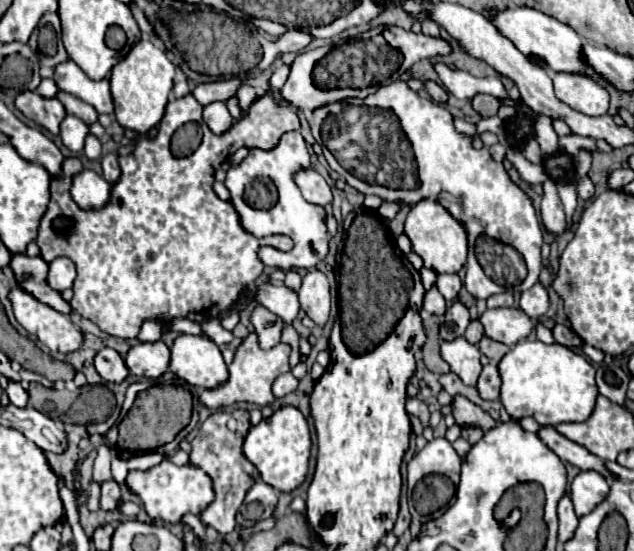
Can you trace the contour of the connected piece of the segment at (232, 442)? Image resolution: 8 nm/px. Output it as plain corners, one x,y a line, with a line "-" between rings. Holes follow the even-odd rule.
216,411
212,413
202,425
198,435
192,439
192,451
190,451
190,465
204,469
204,473
208,473
208,477
212,479
214,485
214,501
198,515
202,525
206,527
214,527
218,533
230,533
236,527
236,513
248,493
248,489
260,479
258,469
244,457
242,453
242,443
244,437
250,429
250,421
248,421
248,411
-
230,417
234,417
238,421
238,429
230,431
228,429
228,421

